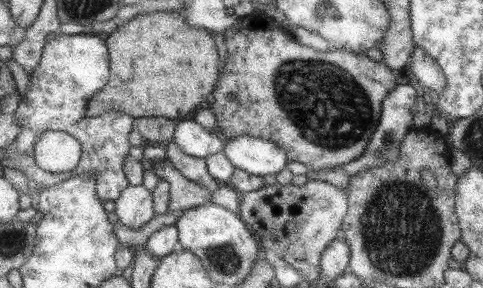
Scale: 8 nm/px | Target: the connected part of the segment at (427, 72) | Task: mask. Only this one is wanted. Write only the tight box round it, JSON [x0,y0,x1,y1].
[408,46,448,94]

